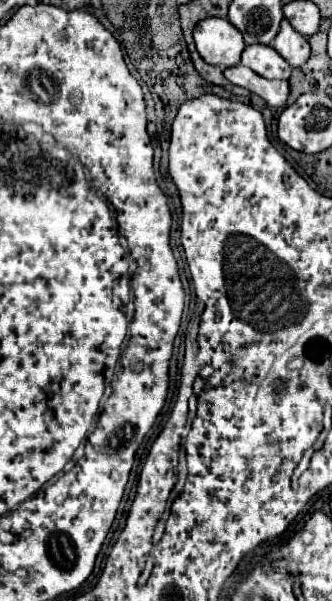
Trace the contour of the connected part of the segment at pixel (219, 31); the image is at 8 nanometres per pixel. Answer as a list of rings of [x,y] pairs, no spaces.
[[[206,18],[194,28],[194,42],[204,62],[212,66],[236,66],[244,50],[244,40],[228,18]]]

